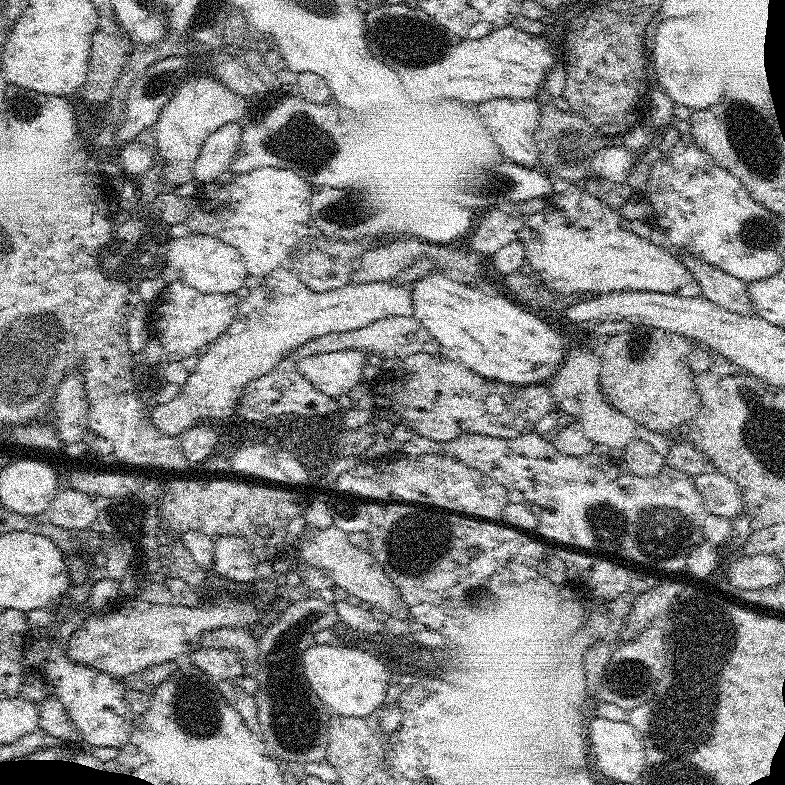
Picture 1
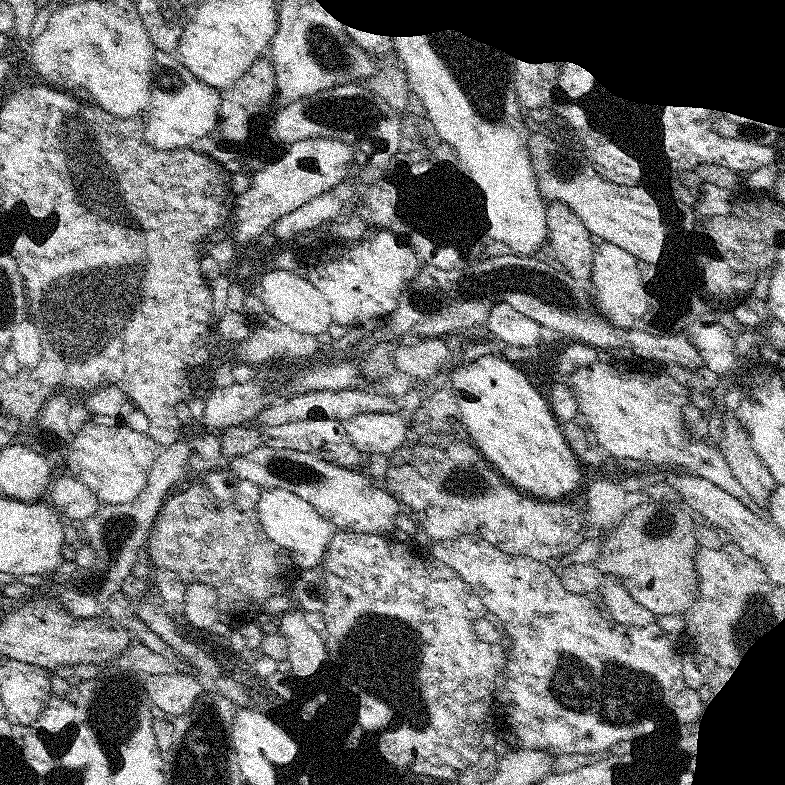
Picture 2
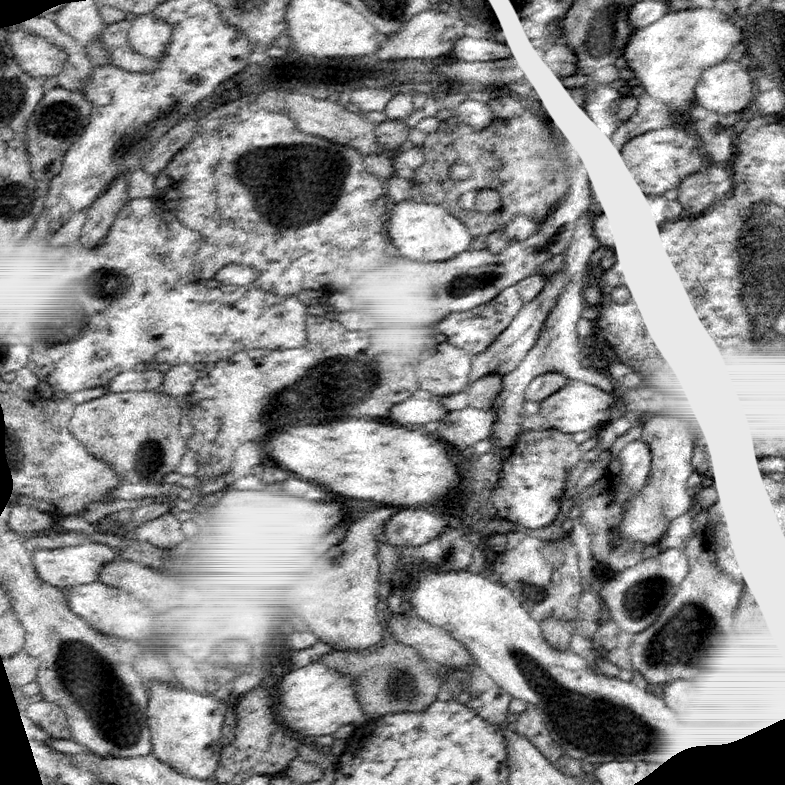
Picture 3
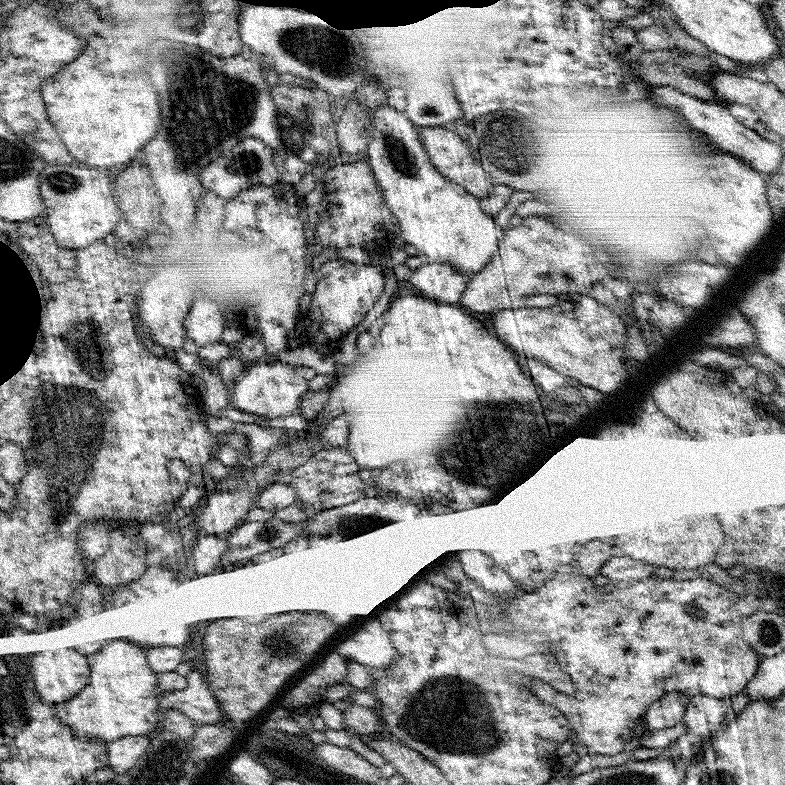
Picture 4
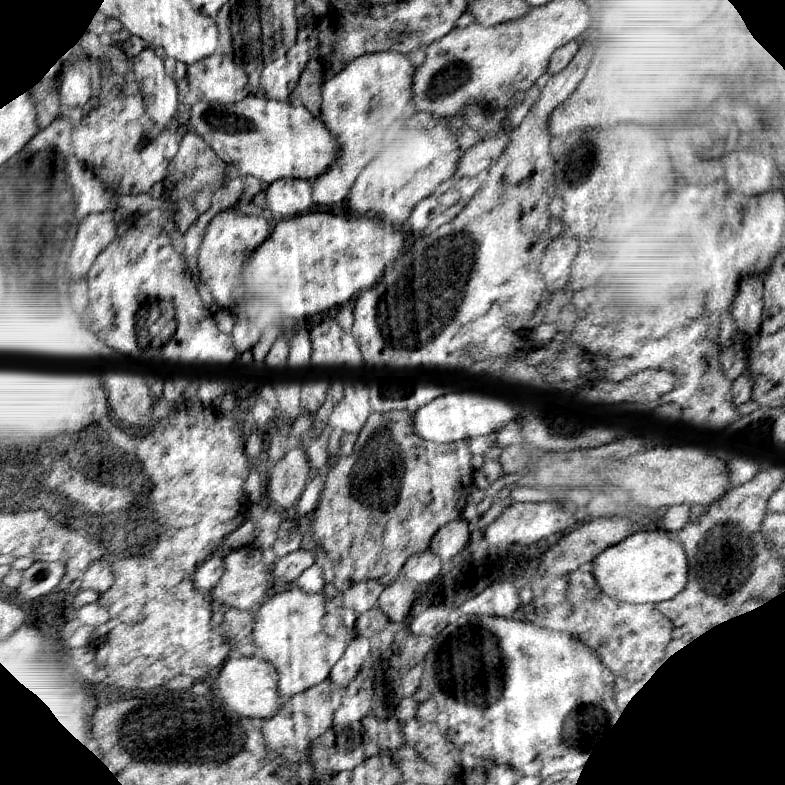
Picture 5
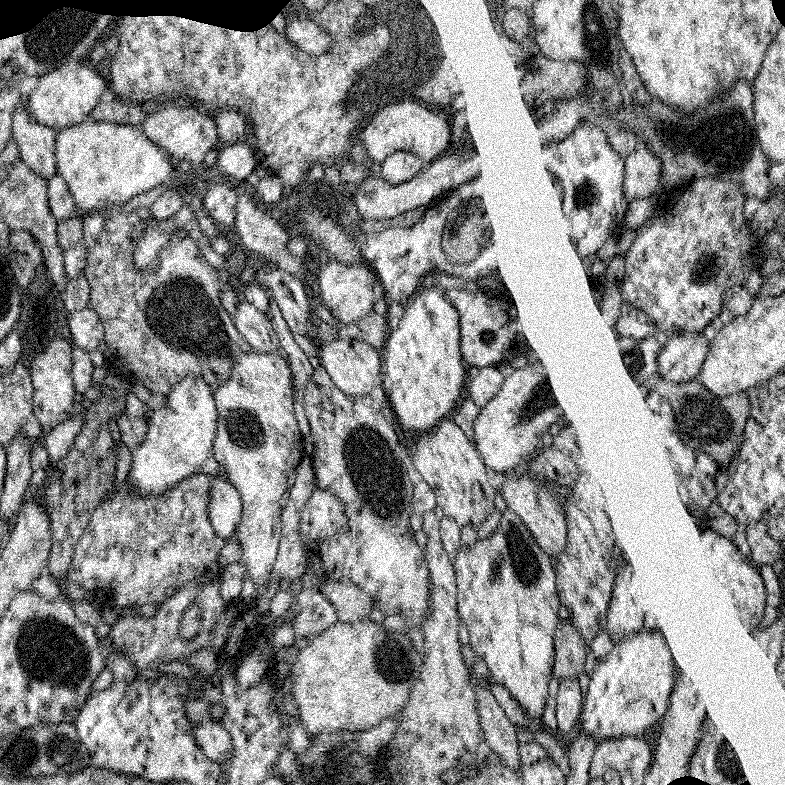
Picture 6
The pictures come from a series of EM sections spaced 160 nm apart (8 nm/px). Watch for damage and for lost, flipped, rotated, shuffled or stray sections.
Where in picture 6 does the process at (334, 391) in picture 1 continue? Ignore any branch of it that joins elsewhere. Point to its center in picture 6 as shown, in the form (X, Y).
(351, 367)

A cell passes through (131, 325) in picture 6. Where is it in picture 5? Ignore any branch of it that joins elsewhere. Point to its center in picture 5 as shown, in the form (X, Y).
(395, 491)

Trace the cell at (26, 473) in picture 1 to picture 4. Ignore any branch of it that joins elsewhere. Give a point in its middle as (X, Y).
(61, 671)

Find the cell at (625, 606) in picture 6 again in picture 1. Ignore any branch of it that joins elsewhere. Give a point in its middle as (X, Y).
(435, 64)

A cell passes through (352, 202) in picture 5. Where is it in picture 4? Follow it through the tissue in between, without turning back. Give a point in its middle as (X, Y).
(581, 342)

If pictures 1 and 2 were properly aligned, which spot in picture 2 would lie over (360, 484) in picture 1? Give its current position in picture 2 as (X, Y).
(360, 552)

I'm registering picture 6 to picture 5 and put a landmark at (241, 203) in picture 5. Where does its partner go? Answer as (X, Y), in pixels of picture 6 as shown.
(495, 350)

